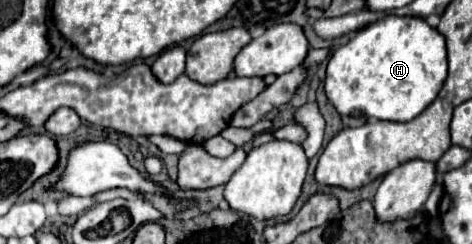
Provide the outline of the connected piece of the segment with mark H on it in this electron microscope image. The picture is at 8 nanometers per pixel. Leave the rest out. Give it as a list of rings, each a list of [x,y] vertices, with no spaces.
[[[385,16],[375,24],[355,32],[345,46],[339,46],[329,64],[325,78],[325,94],[339,114],[363,114],[367,118],[409,122],[419,116],[439,94],[447,78],[447,46],[437,28],[429,26],[419,16]]]

